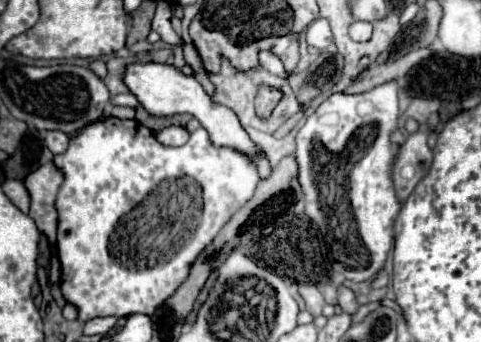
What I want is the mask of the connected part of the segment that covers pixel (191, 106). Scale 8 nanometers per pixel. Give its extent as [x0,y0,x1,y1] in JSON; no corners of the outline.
[125,62,271,180]

